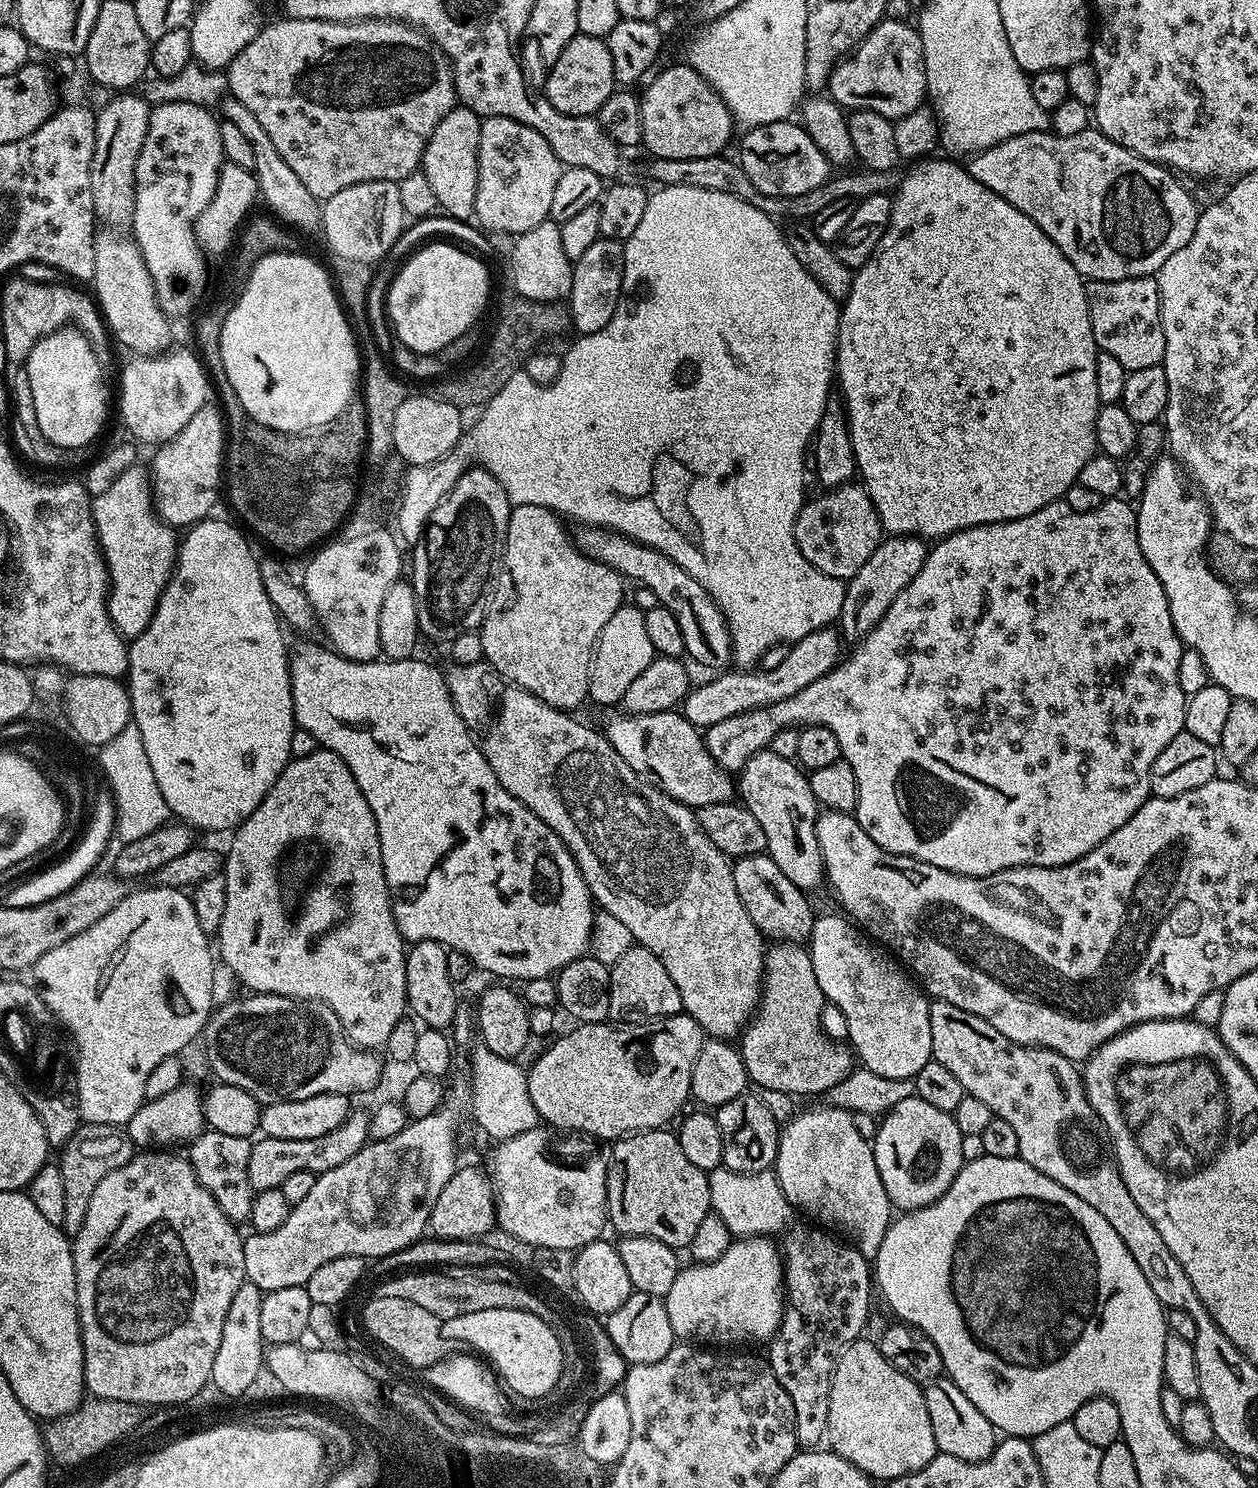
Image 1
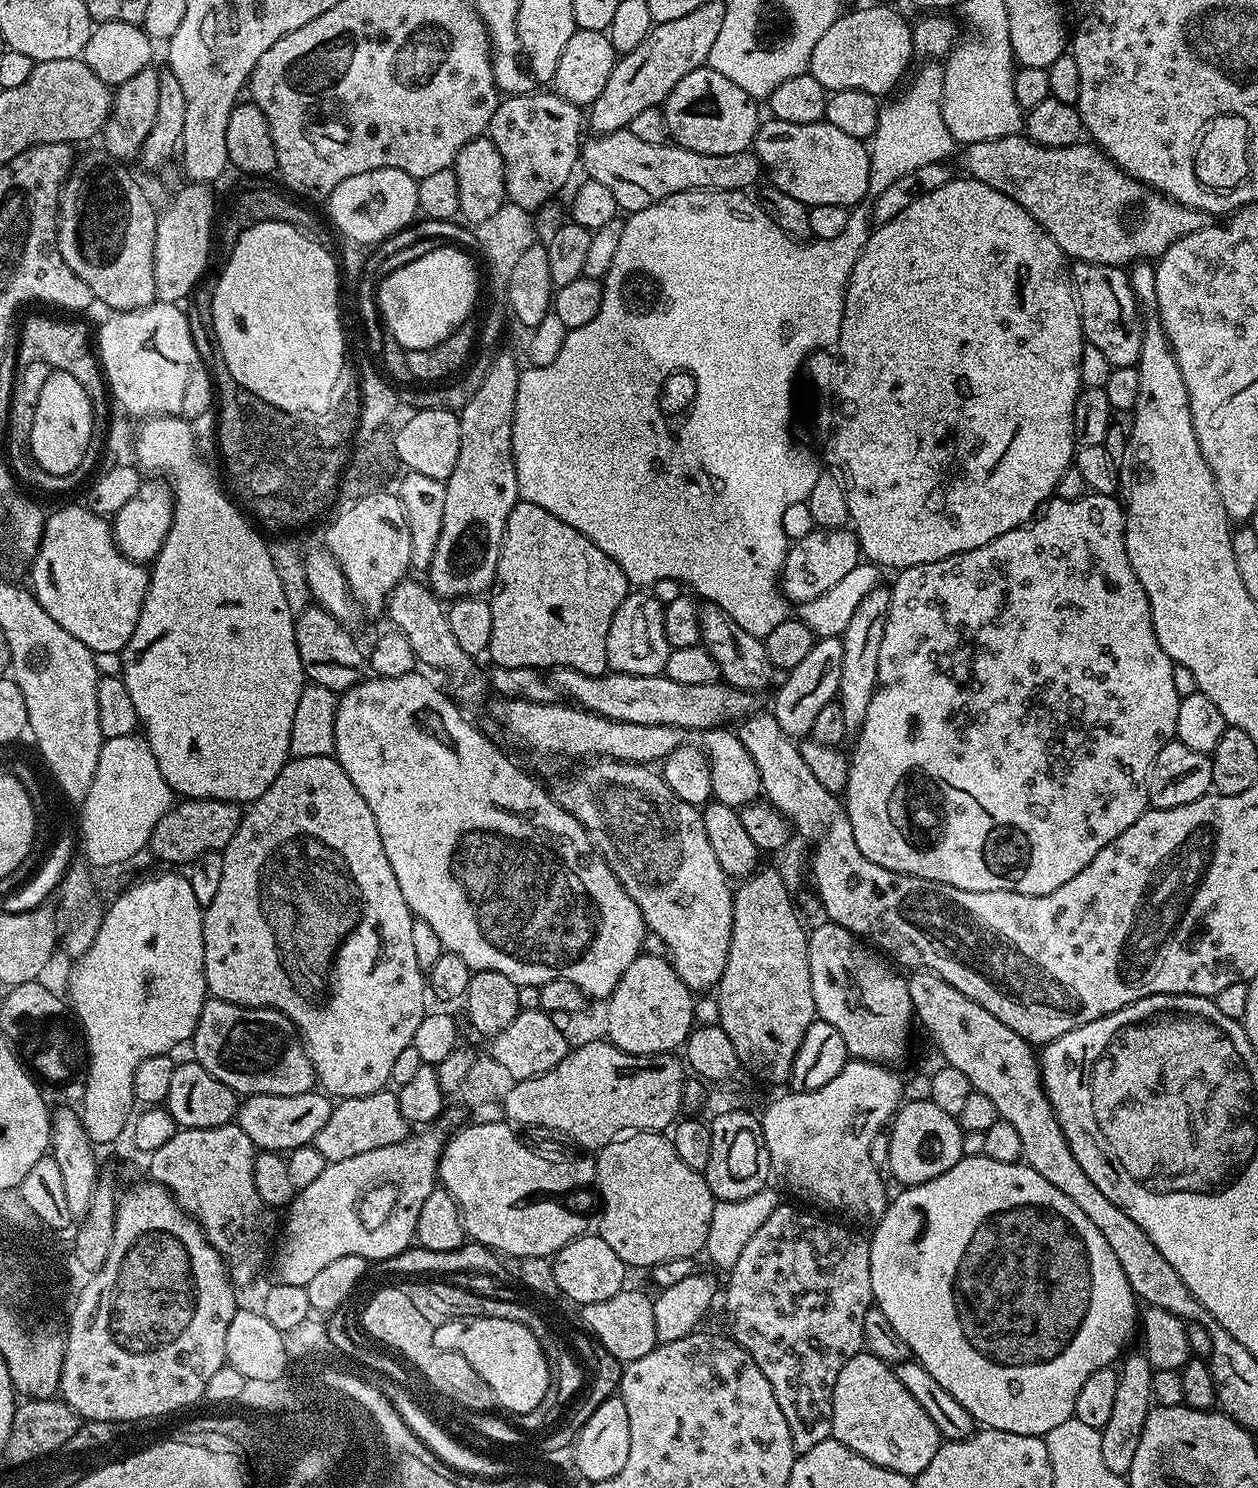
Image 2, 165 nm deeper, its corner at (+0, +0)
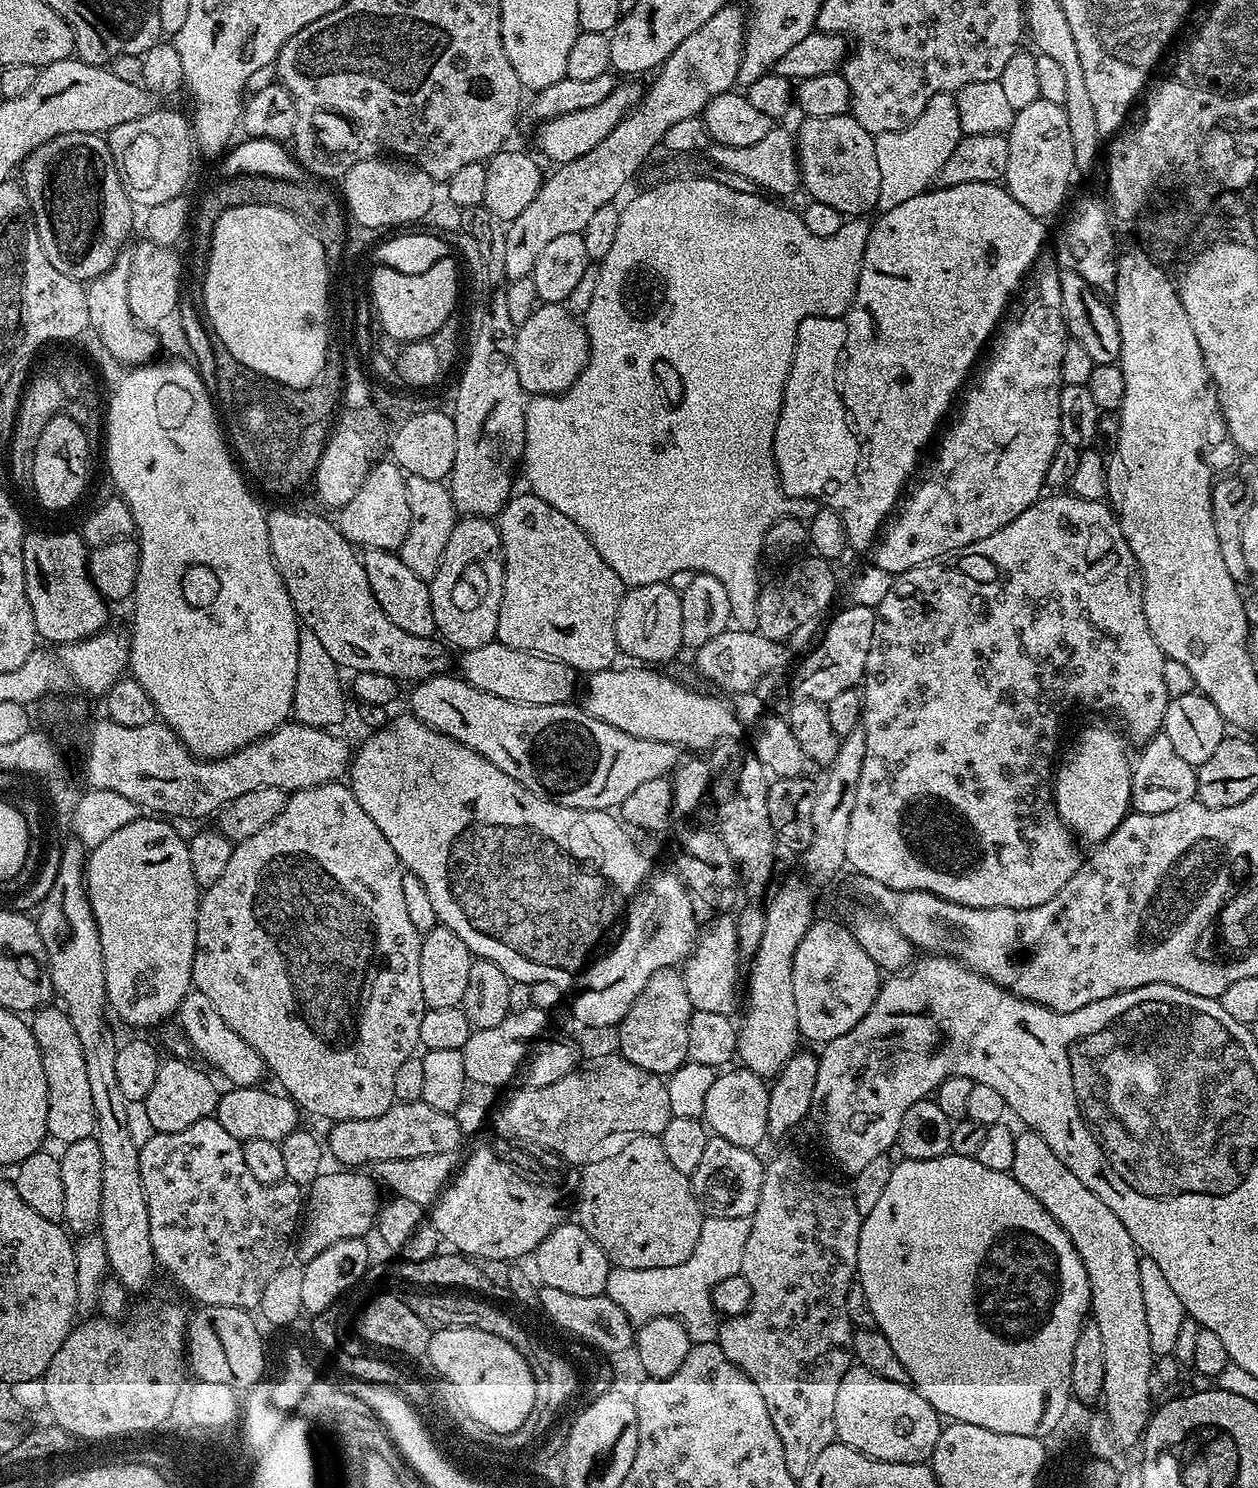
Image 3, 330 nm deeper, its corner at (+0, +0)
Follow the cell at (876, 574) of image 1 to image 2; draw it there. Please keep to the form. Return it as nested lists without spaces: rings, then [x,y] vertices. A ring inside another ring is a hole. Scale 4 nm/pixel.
[[[881,586],[870,590],[862,602],[858,602],[858,610],[850,617],[850,626],[846,626],[842,644],[842,678],[838,702],[842,706],[843,721],[850,734],[860,731],[862,722],[866,722],[866,710],[870,706],[870,698],[874,698],[878,687],[878,653],[882,651],[882,634],[886,626],[886,614],[890,610],[891,587]]]

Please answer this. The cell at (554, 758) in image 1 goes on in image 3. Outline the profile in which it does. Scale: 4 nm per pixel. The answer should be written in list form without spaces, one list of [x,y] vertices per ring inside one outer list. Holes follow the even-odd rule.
[[[364,548],[362,561],[370,590],[374,592],[378,606],[385,611],[386,617],[409,634],[431,637],[436,632],[436,623],[430,602],[429,581],[418,578],[418,574],[414,574],[414,570],[410,570],[410,566],[406,566],[395,551],[387,548]]]

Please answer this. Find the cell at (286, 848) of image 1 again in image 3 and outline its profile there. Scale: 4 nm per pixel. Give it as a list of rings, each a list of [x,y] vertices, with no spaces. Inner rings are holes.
[[[333,782],[319,784],[313,788],[303,788],[291,793],[288,801],[284,803],[284,809],[268,826],[262,826],[262,830],[258,830],[258,834],[239,841],[233,847],[230,863],[227,864],[226,871],[222,873],[222,878],[218,878],[218,882],[214,882],[214,886],[203,889],[196,915],[196,949],[192,963],[192,988],[206,994],[206,998],[210,998],[210,1003],[214,1005],[214,1010],[218,1010],[222,1022],[226,1022],[226,1026],[230,1026],[230,1030],[234,1030],[234,1034],[238,1034],[238,1038],[246,1038],[246,1042],[250,1042],[250,1046],[254,1046],[254,1050],[258,1050],[258,1054],[264,1060],[265,1069],[271,1075],[272,1072],[276,1075],[277,1082],[281,1084],[279,1087],[296,1103],[296,1107],[307,1115],[309,1112],[312,1116],[321,1116],[322,1119],[328,1120],[327,1122],[335,1122],[357,1120],[358,1118],[378,1118],[378,1114],[386,1114],[386,1110],[390,1110],[390,1106],[397,1103],[394,1094],[394,1077],[396,1077],[398,1069],[402,1067],[402,1062],[406,1062],[406,1058],[417,1055],[418,1049],[421,1047],[420,1031],[422,1030],[422,1018],[426,1011],[422,998],[422,978],[418,974],[422,934],[418,930],[414,930],[414,922],[410,922],[409,914],[406,911],[406,901],[402,895],[404,873],[405,869],[401,865],[398,854],[394,854],[394,846],[390,846],[390,842],[386,842],[386,837],[382,835],[382,830],[378,830],[378,826],[374,826],[374,822],[370,822],[370,814],[366,814],[366,810],[362,810],[362,806],[358,806],[358,798],[354,798],[351,787],[344,782]]]

